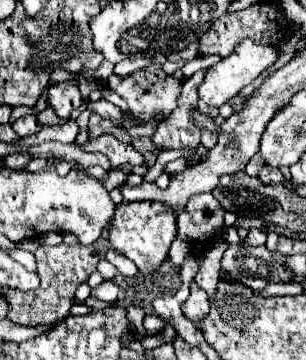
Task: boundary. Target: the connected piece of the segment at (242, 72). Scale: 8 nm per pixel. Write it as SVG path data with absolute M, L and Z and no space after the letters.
M245 39L237 45L237 49L225 57L221 63L213 65L201 87L199 87L199 99L203 99L207 105L211 107L221 107L223 103L227 103L231 97L235 97L239 93L239 89L243 89L245 85L253 83L255 77L259 77L265 69L269 69L275 61L279 59L279 49L273 45L261 45L261 43L253 43L251 39Z

